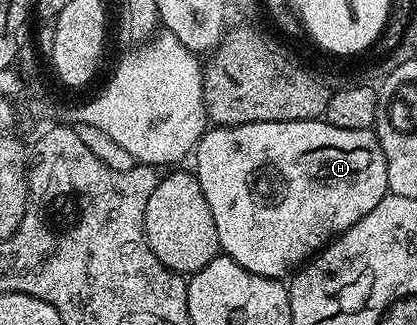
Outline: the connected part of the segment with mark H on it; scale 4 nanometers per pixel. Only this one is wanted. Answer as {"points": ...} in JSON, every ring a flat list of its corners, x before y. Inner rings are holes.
{"points":[[324,118,320,120,300,120,299,122,251,122,240,124,234,128,213,126,202,136,195,149,197,168,195,175,199,186,203,190,203,198,207,198,207,206,211,206,211,218,215,218,215,230,219,230,221,252,230,256,243,270,251,270,251,274,285,278,298,266,304,265,314,254,321,251,326,244,337,239,359,218,371,214,375,206,379,206,381,199,389,192,387,186,387,162,383,158,383,150,377,141,376,131,370,129,340,129,328,123]]}

